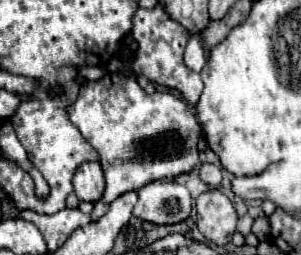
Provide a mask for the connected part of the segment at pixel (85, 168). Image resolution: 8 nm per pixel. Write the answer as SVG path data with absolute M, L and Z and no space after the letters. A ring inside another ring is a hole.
M83 162L73 176L73 186L79 200L97 202L103 196L103 170L99 162Z

